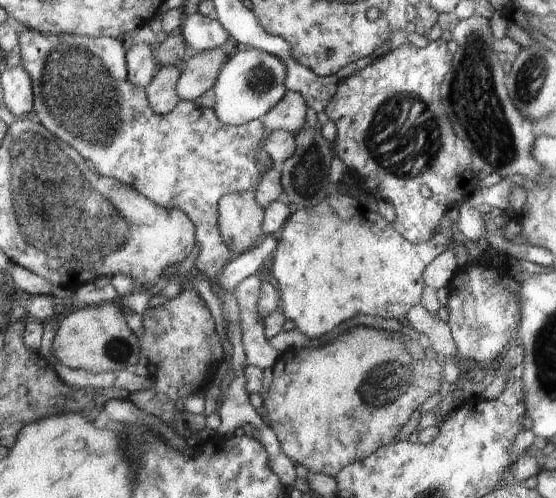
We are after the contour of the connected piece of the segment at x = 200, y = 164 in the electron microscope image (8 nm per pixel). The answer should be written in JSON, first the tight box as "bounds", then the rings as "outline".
{"bounds":[18,27,263,279],"outline":[[[18,27],[18,46],[21,65],[32,80],[35,114],[41,123],[63,142],[79,148],[93,168],[103,176],[114,176],[130,184],[143,196],[166,209],[183,208],[183,212],[198,228],[199,254],[193,264],[194,273],[215,279],[229,265],[233,253],[225,246],[218,227],[218,202],[223,195],[251,191],[258,186],[261,172],[255,164],[255,148],[263,140],[259,119],[244,125],[226,125],[214,109],[198,106],[195,101],[181,99],[171,112],[160,115],[150,108],[146,89],[127,80],[125,48],[113,37],[81,37],[71,33],[38,33]]]}

